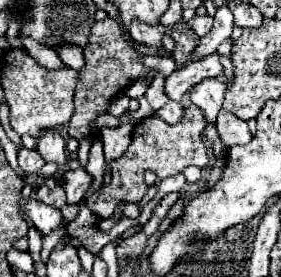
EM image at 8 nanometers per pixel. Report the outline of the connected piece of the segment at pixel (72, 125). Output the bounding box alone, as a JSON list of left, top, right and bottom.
[69,19,151,141]

